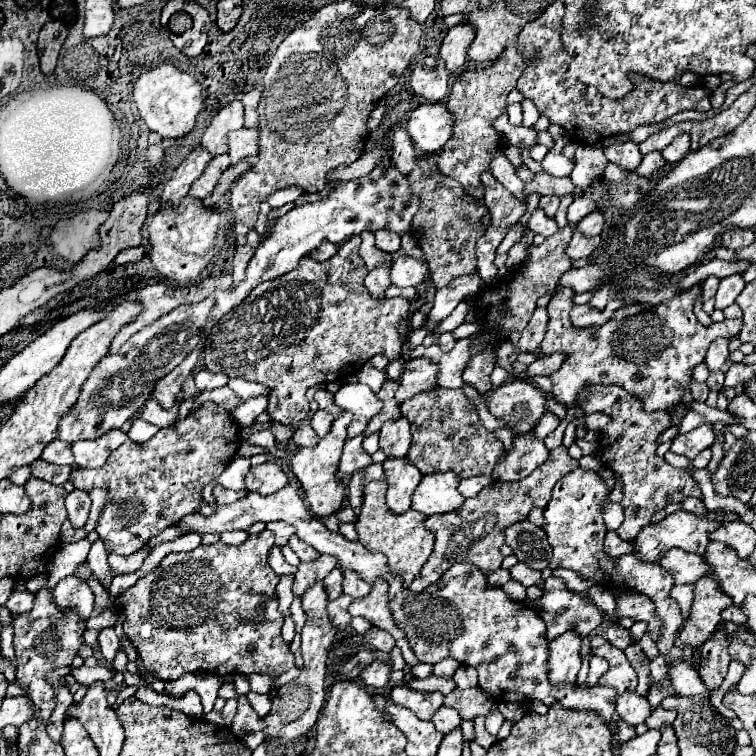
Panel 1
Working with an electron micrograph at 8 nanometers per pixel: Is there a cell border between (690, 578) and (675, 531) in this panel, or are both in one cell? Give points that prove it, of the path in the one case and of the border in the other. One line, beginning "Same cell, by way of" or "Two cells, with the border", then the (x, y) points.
Two cells, with the border (658, 561), (664, 555), (664, 552), (667, 552), (668, 550), (670, 550), (670, 548), (673, 547), (682, 549), (684, 550), (684, 552), (703, 555)

